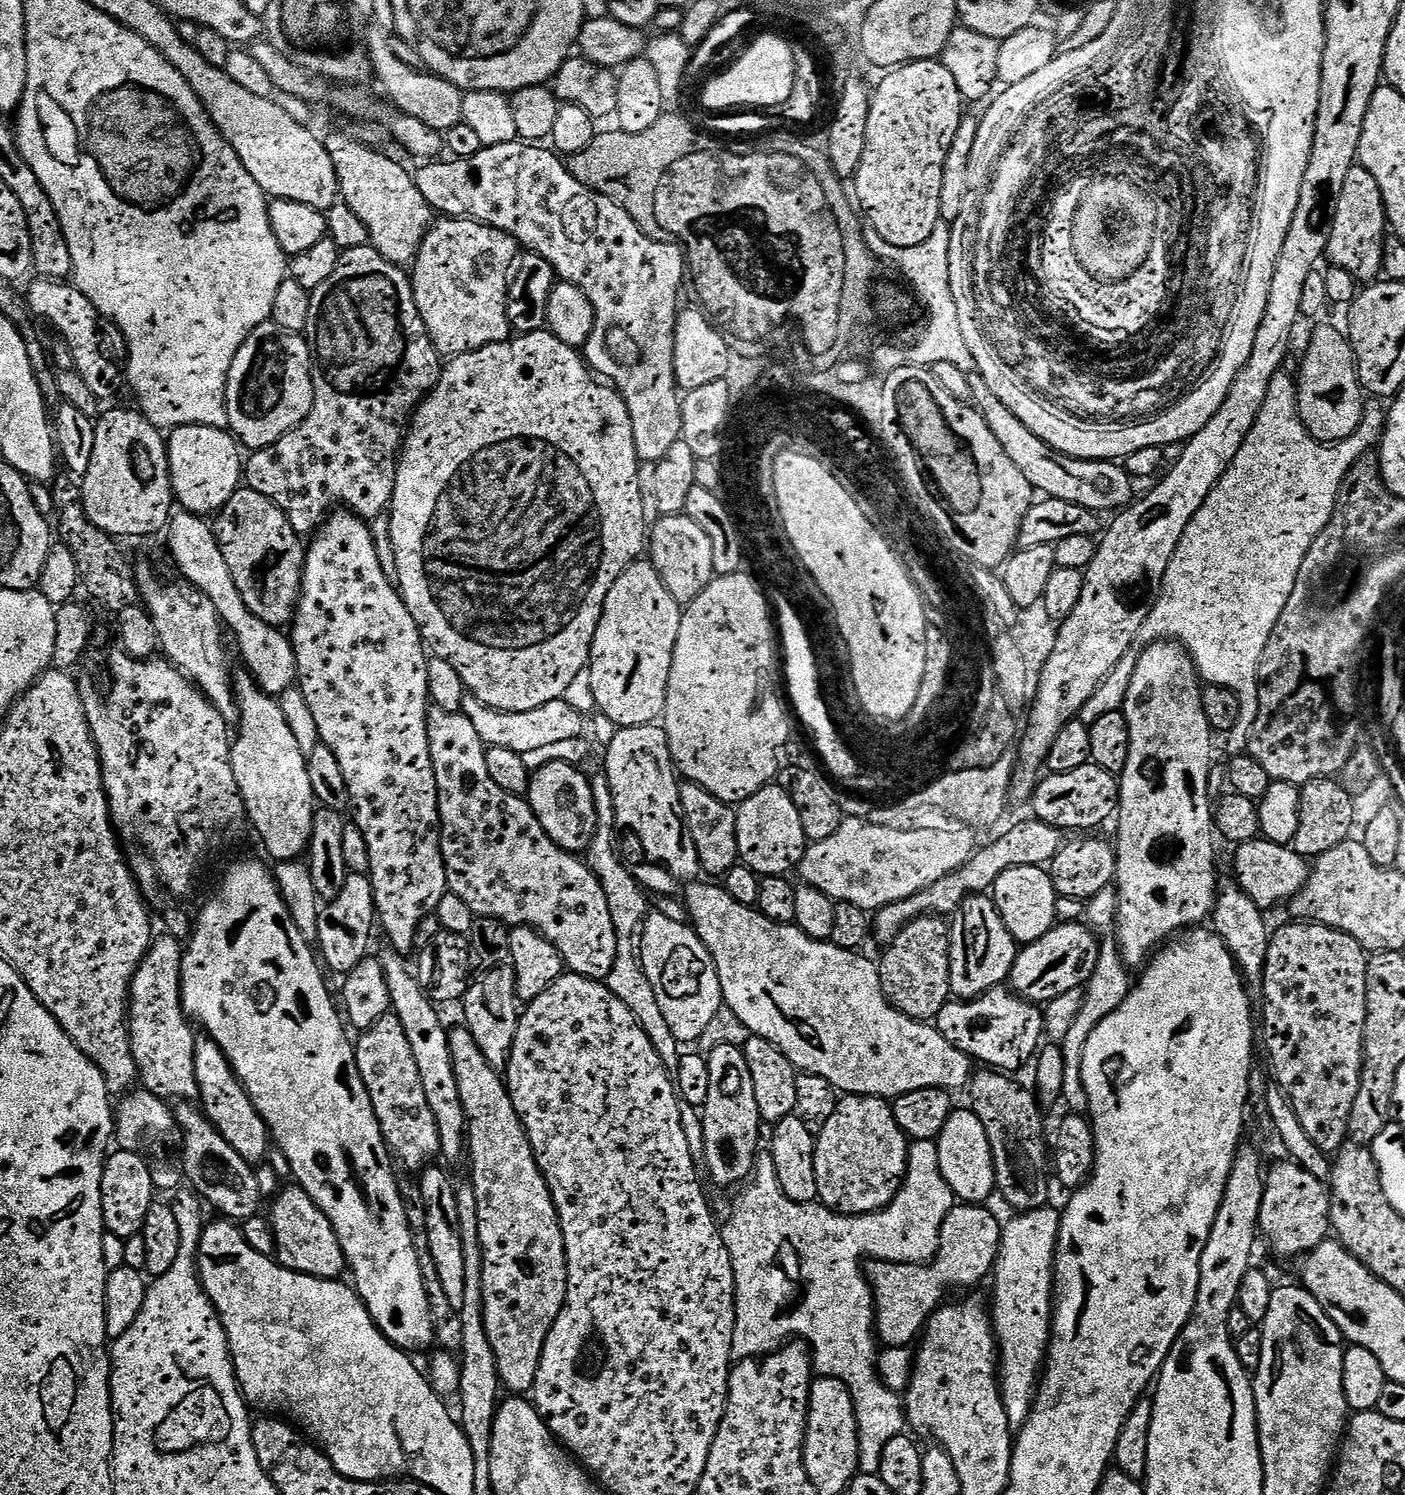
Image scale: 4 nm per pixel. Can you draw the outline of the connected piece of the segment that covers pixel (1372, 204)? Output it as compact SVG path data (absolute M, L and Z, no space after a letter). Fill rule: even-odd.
M1354 166L1346 174L1346 182L1342 182L1342 194L1338 194L1336 207L1332 210L1327 263L1333 268L1346 270L1358 282L1375 281L1382 272L1380 263L1385 239L1386 217L1378 182L1374 182L1374 176L1368 170Z

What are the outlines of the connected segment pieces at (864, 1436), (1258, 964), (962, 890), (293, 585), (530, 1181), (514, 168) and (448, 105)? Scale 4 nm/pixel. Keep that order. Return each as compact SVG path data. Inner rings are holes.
M918 1140L911 1145L908 1151L908 1174L904 1178L904 1184L900 1187L900 1192L896 1197L892 1199L892 1203L887 1204L884 1208L881 1208L879 1212L867 1212L864 1216L843 1216L840 1212L831 1212L829 1208L824 1207L823 1204L817 1202L815 1204L799 1204L794 1202L790 1198L786 1198L786 1194L782 1190L782 1182L778 1182L778 1170L774 1170L774 1158L772 1157L771 1151L764 1150L757 1155L756 1166L750 1177L750 1179L739 1189L740 1197L732 1204L732 1213L728 1216L728 1221L723 1221L722 1224L722 1235L724 1237L724 1245L726 1250L730 1254L730 1262L734 1266L734 1286L736 1287L736 1325L734 1326L734 1342L732 1343L732 1359L733 1361L739 1362L741 1360L749 1360L755 1356L767 1356L768 1353L776 1351L778 1348L784 1347L786 1341L789 1338L799 1338L801 1341L807 1342L810 1345L810 1351L814 1357L814 1368L821 1377L832 1376L836 1380L840 1380L845 1386L850 1390L852 1395L852 1401L854 1402L854 1414L856 1415L856 1425L858 1426L858 1446L860 1447L860 1466L859 1471L865 1476L875 1476L879 1473L880 1467L882 1466L882 1452L886 1447L886 1444L890 1442L895 1436L901 1435L906 1428L906 1404L902 1399L901 1393L890 1390L884 1385L882 1378L880 1377L880 1371L877 1368L878 1361L878 1337L876 1335L876 1299L872 1296L872 1286L868 1282L866 1275L865 1261L867 1260L889 1260L895 1264L922 1264L931 1261L933 1257L941 1251L942 1248L942 1233L944 1230L944 1219L948 1216L949 1212L952 1211L954 1207L954 1197L950 1189L948 1188L948 1183L944 1181L944 1175L940 1173L940 1149L931 1140Z
M1221 879L1217 883L1210 922L1213 931L1223 938L1224 944L1235 958L1249 992L1249 1000L1254 1006L1263 1001L1266 954L1269 952L1271 940L1270 928L1267 928L1264 916L1263 909L1241 890L1235 879Z
M1035 818L1027 819L1021 824L1014 825L1009 832L1002 833L989 848L984 848L981 852L979 849L975 854L969 856L968 861L960 867L960 871L951 872L946 878L934 882L934 886L924 888L910 898L887 904L885 908L879 909L874 916L875 939L891 942L907 924L911 924L913 920L921 919L925 914L955 913L966 896L987 893L991 889L992 883L1006 870L1010 870L1014 866L1038 868L1051 865L1052 859L1058 854L1062 843L1061 829Z
M241 486L236 489L230 502L226 502L226 506L220 509L214 520L214 529L218 546L221 547L222 555L233 574L234 584L250 613L271 627L287 629L295 620L296 605L300 603L306 544L297 536L294 526L290 526L286 514L278 505L270 502L270 498L258 494L250 487Z
M467 1026L452 1028L448 1033L454 1074L458 1078L458 1094L462 1094L466 1121L466 1150L472 1156L470 1185L477 1196L478 1232L484 1251L484 1320L489 1342L497 1360L501 1385L512 1394L528 1394L535 1389L544 1343L564 1308L568 1293L566 1246L556 1203L536 1161L528 1131L522 1126L508 1093L505 1077L486 1062L486 1054L478 1050L474 1034Z
M490 145L483 147L480 152L472 157L451 159L450 162L442 162L443 160L432 160L420 166L420 170L416 170L413 180L421 191L422 196L426 198L427 204L433 208L438 214L453 219L477 220L480 224L488 224L492 228L502 230L506 234L510 234L516 240L517 245L521 249L527 250L529 253L536 253L546 260L553 268L555 275L561 281L572 283L574 286L582 289L592 300L593 310L596 312L596 324L593 326L593 332L589 336L589 340L582 347L582 355L591 371L597 377L603 378L605 381L611 382L622 393L625 400L628 401L628 409L630 410L630 418L634 426L634 442L636 443L636 452L640 455L641 461L655 462L664 457L666 450L670 450L670 446L681 439L684 423L682 422L682 414L680 413L680 405L682 403L681 393L678 391L675 366L673 364L673 356L675 354L675 323L678 315L678 307L676 308L676 291L680 288L680 283L686 280L686 257L678 244L659 244L658 241L650 239L642 229L634 222L634 218L630 218L630 214L626 214L626 210L622 210L622 206L618 206L614 202L610 202L610 198L606 198L602 194L592 192L586 186L582 186L578 182L578 178L574 178L574 174L570 174L567 163L555 151L549 150L544 146L536 146L532 152L532 160L528 160L528 156L522 149L512 147L500 147L498 145Z
M370 27L366 47L368 58L372 62L375 79L384 83L386 91L392 95L399 111L410 118L418 118L418 122L426 122L435 132L444 134L464 119L463 102L465 93L456 84L443 80L441 76L428 70L411 68L394 54L391 46L392 36L386 29Z

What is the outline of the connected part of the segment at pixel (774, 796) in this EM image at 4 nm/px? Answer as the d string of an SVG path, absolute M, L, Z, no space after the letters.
M769 786L758 790L749 800L736 808L738 822L738 850L742 864L751 868L760 878L788 876L804 856L806 841L802 818L794 810L794 802L785 788Z

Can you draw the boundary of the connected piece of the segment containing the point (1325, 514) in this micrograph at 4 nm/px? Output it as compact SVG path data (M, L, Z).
M1281 370L1274 374L1270 382L1270 388L1266 390L1266 400L1262 402L1262 410L1258 414L1258 418L1254 422L1254 426L1250 430L1250 434L1246 438L1246 442L1242 442L1242 446L1238 450L1238 454L1232 459L1224 476L1218 483L1212 487L1212 493L1206 498L1206 502L1194 514L1194 518L1186 526L1184 531L1184 539L1178 542L1178 546L1174 550L1174 554L1170 558L1170 566L1166 566L1166 574L1164 581L1160 587L1160 594L1156 597L1154 606L1150 610L1150 614L1146 618L1146 622L1142 622L1142 630L1140 631L1139 643L1147 646L1156 643L1157 640L1171 640L1187 650L1188 655L1192 657L1196 664L1196 671L1205 685L1217 684L1223 688L1230 689L1238 698L1238 722L1234 722L1234 730L1226 733L1228 740L1224 744L1224 748L1228 751L1229 757L1242 756L1247 753L1248 743L1250 742L1250 730L1254 726L1254 718L1258 718L1258 682L1256 681L1256 671L1260 665L1262 658L1262 650L1265 642L1270 638L1270 634L1274 630L1274 626L1278 622L1278 618L1282 614L1282 610L1286 610L1286 602L1290 602L1290 594L1295 588L1295 582L1298 578L1299 568L1308 555L1310 546L1318 538L1318 534L1330 522L1330 518L1334 514L1334 506L1336 505L1336 495L1340 489L1342 478L1350 470L1350 466L1354 466L1354 462L1359 460L1361 456L1369 451L1368 448L1379 441L1384 431L1384 421L1386 419L1385 409L1379 408L1379 403L1365 403L1364 410L1360 414L1360 425L1354 430L1354 434L1350 434L1350 438L1340 440L1337 444L1321 444L1320 441L1312 437L1312 435L1304 429L1304 423L1301 422L1300 416L1296 412L1296 386L1293 377L1287 376L1287 371Z

